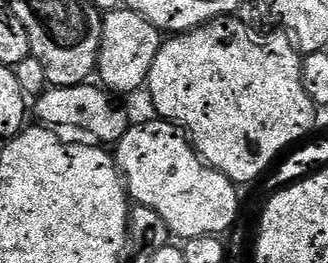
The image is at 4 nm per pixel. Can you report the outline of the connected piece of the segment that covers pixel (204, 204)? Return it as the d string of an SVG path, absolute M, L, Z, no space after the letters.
M153 119L147 124L131 123L112 152L131 201L156 210L179 241L226 234L238 220L239 189L234 181L210 167L177 124Z

